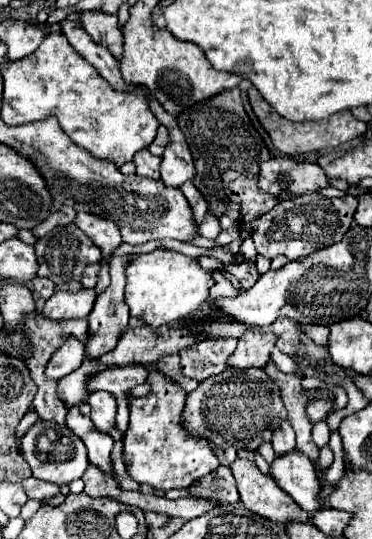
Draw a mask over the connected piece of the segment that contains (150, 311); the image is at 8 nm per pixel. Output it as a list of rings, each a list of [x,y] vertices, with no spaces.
[[[155,249],[151,253],[139,255],[137,259],[131,261],[131,265],[127,267],[127,287],[125,287],[125,303],[131,309],[131,315],[143,319],[145,323],[153,325],[153,327],[161,327],[167,323],[173,323],[177,319],[183,319],[187,313],[195,311],[207,297],[209,297],[209,289],[213,287],[213,277],[211,273],[207,273],[203,267],[199,267],[199,261],[195,257],[187,257],[169,249]]]

